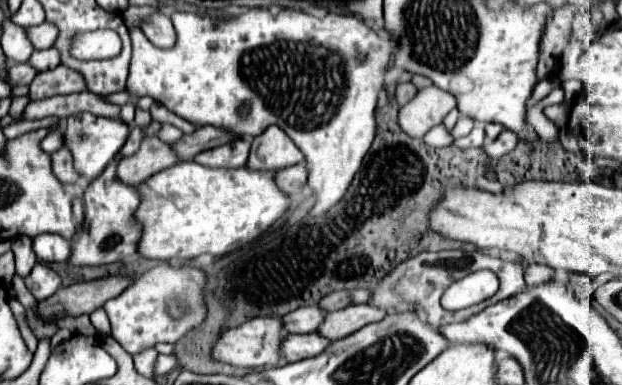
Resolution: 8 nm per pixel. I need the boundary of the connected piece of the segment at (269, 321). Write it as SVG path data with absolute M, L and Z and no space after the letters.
M255 317L249 319L247 323L233 327L221 335L221 339L215 343L213 357L237 367L247 367L247 369L259 369L265 365L277 365L283 359L281 345L285 341L287 333L283 327L283 321L277 317Z

